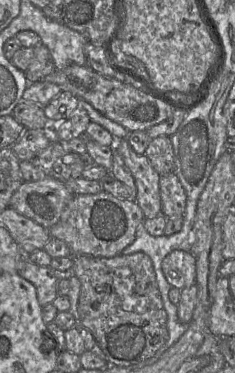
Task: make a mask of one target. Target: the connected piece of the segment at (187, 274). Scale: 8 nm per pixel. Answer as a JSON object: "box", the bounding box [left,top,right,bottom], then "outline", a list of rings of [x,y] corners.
{"box":[162,251,196,290],"outline":[[[190,251],[170,252],[162,261],[162,271],[169,284],[180,290],[196,283],[196,259]]]}

